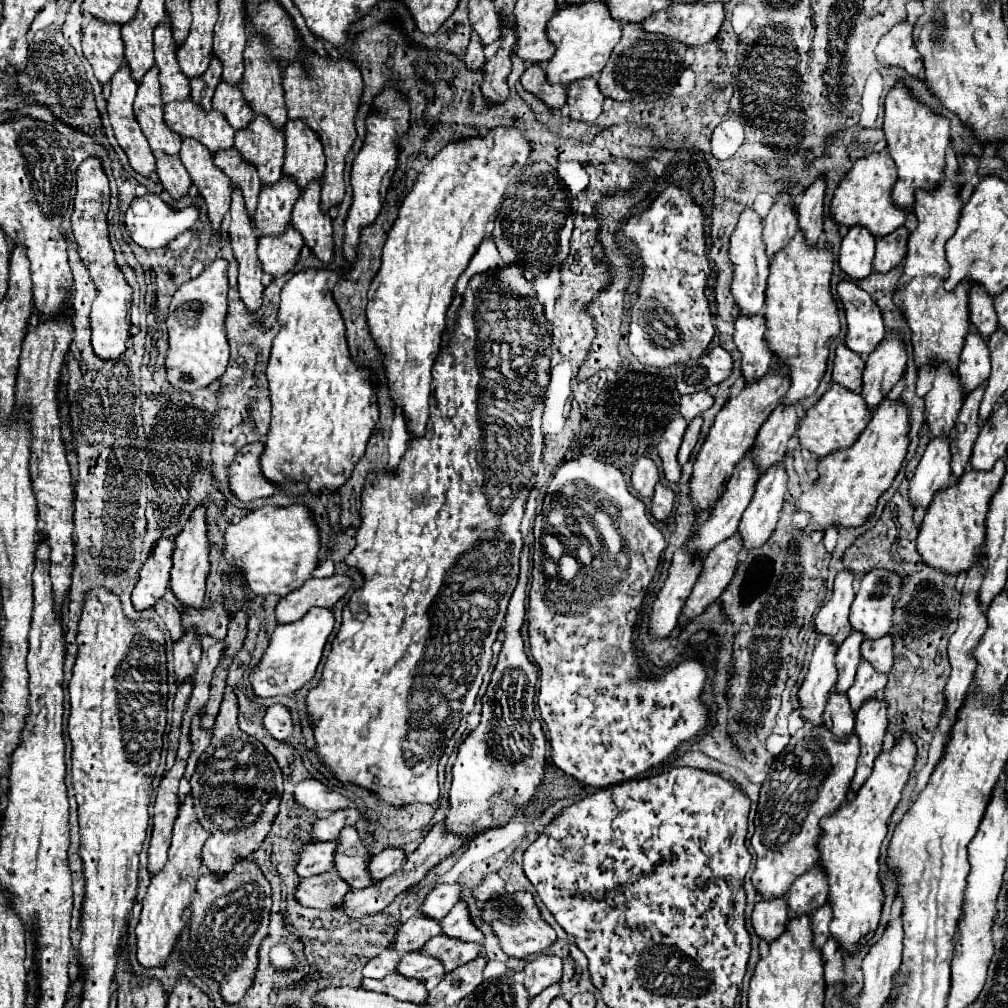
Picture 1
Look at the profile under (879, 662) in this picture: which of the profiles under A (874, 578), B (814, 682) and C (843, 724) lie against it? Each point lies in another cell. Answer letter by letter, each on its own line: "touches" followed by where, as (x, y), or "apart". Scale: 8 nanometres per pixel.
A: touches (878, 637)
B: apart
C: apart

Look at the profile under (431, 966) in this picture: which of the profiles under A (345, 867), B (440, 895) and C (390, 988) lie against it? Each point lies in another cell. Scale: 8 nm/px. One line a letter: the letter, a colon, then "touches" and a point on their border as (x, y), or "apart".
A: apart
B: apart
C: touches (410, 977)

